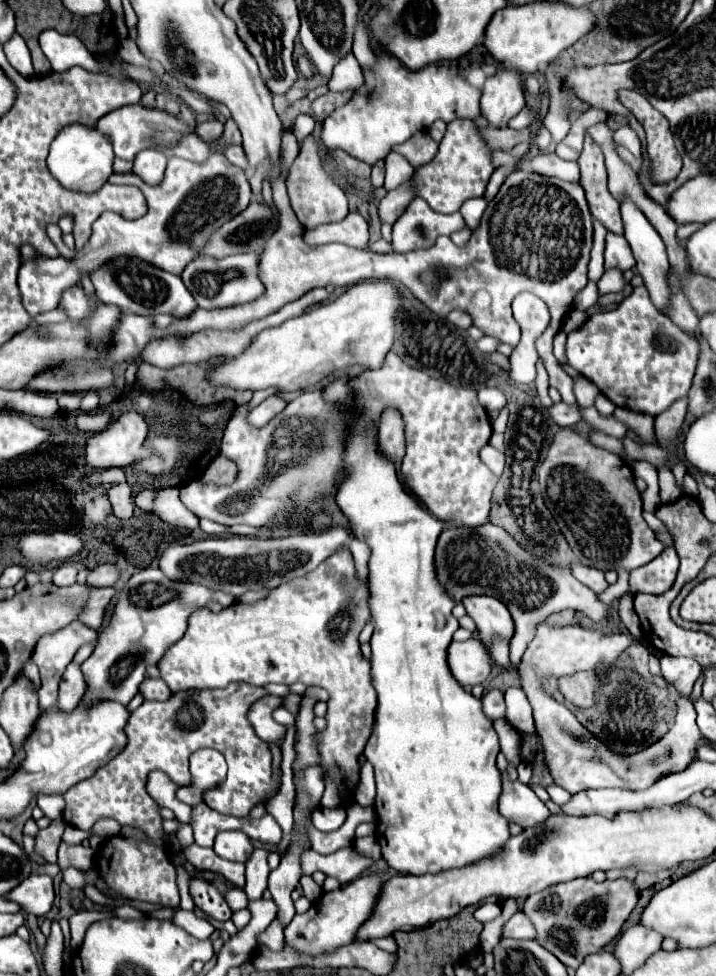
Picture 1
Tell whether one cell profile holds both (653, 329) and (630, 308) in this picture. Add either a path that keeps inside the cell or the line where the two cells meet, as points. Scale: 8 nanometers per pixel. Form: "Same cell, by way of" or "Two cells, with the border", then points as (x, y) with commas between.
Same cell, by way of (641, 322)

